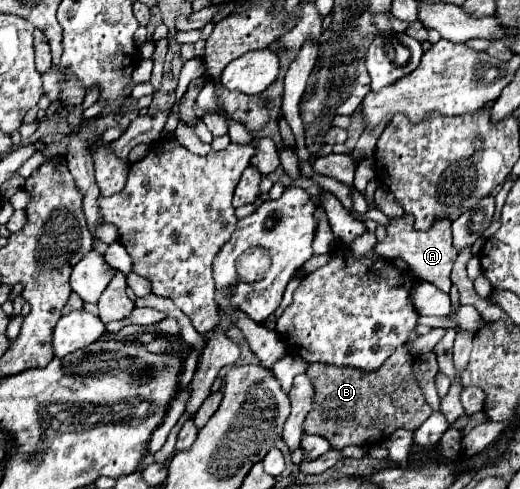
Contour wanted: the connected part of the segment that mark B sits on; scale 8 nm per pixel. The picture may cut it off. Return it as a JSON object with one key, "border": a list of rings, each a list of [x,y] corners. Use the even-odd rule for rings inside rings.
{"border":[[[399,346],[377,372],[365,372],[365,370],[355,370],[355,368],[335,368],[335,366],[325,366],[325,364],[309,364],[307,376],[311,378],[315,386],[315,400],[303,424],[305,434],[323,436],[325,440],[329,440],[331,448],[345,448],[351,444],[357,444],[357,446],[379,444],[387,440],[399,428],[417,430],[431,416],[433,410],[425,402],[423,392],[413,376],[413,362],[415,360],[407,352],[407,346]]]}

